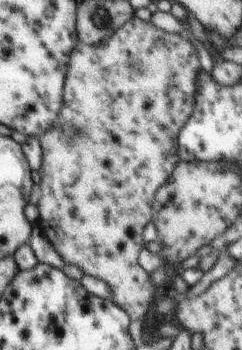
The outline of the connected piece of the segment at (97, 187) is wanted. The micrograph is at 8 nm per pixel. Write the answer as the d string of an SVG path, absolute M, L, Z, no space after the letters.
M133 16L99 45L86 45L81 42L74 45L70 59L68 59L66 77L64 77L62 107L60 107L60 112L56 117L55 125L52 125L51 129L38 137L42 151L42 166L38 172L42 178L40 181L42 197L39 196L40 200L37 204L40 212L37 226L41 229L40 233L47 237L65 263L78 266L84 274L103 280L112 289L111 301L124 309L131 321L144 322L154 299L159 297L161 293L161 290L153 285L151 275L148 275L138 262L139 253L144 247L142 234L145 226L153 221L152 207L157 190L165 185L168 177L172 176L173 170L180 162L176 137L178 137L178 131L186 125L188 117L192 115L194 97L196 96L196 79L198 79L200 69L202 67L190 39L180 37L176 33L166 33L166 31L154 27L151 21L142 21L142 19Z

